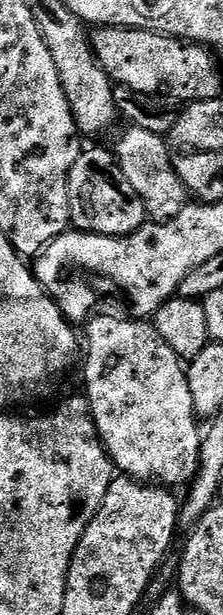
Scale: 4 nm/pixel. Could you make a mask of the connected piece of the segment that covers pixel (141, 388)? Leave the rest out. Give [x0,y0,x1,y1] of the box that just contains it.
[83,316,202,489]

